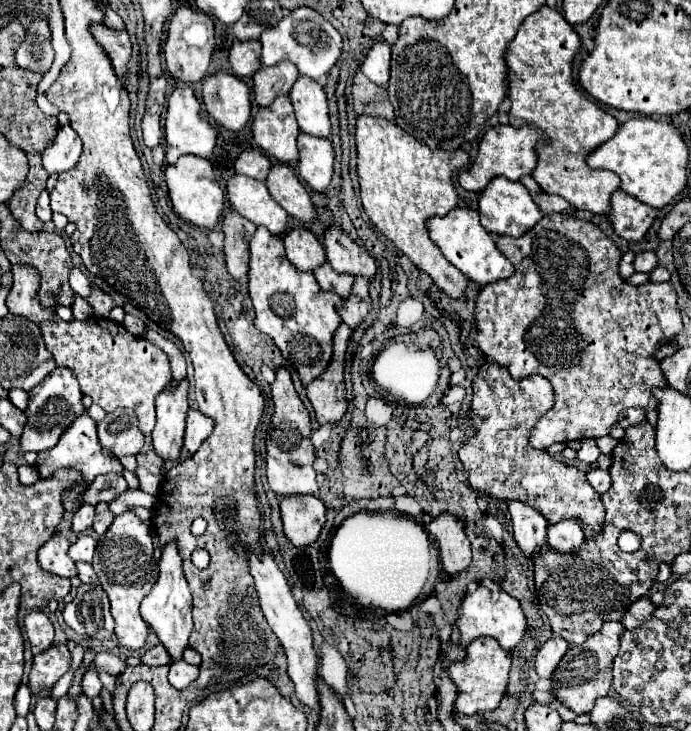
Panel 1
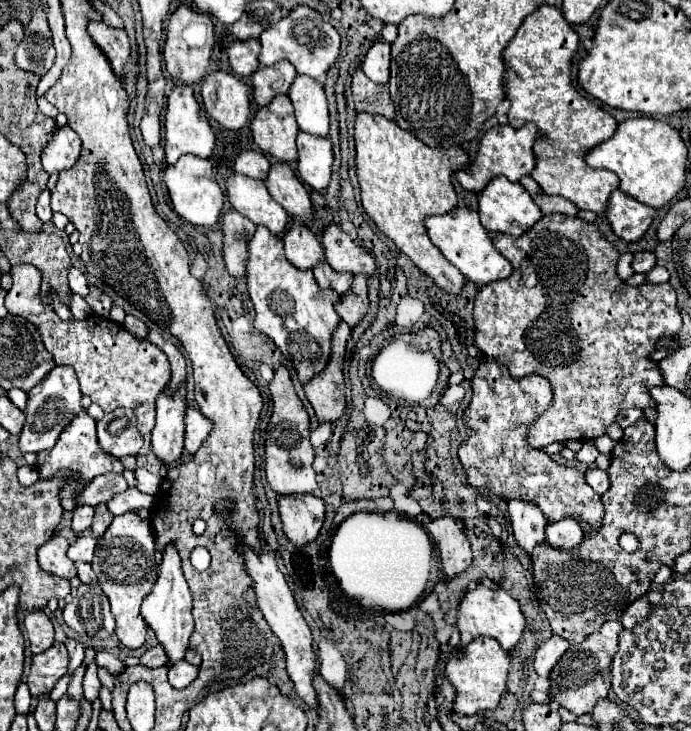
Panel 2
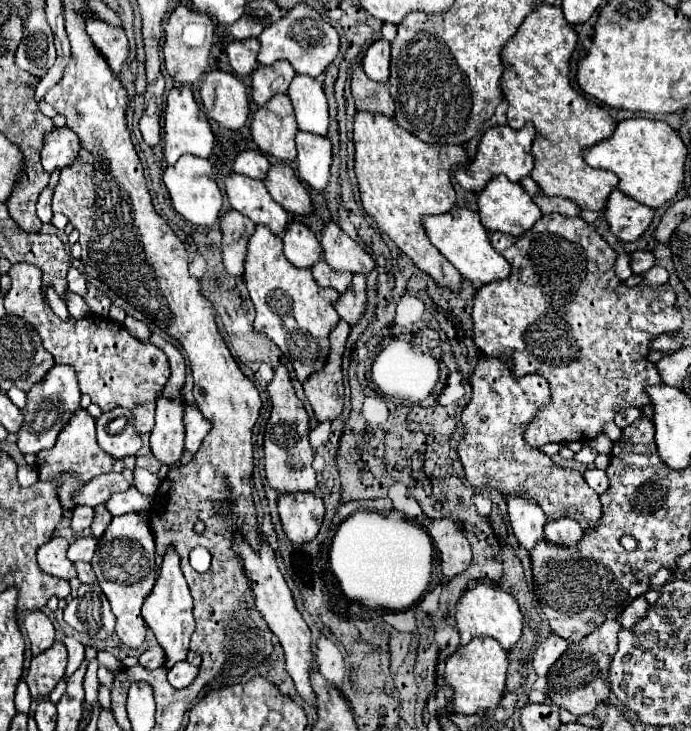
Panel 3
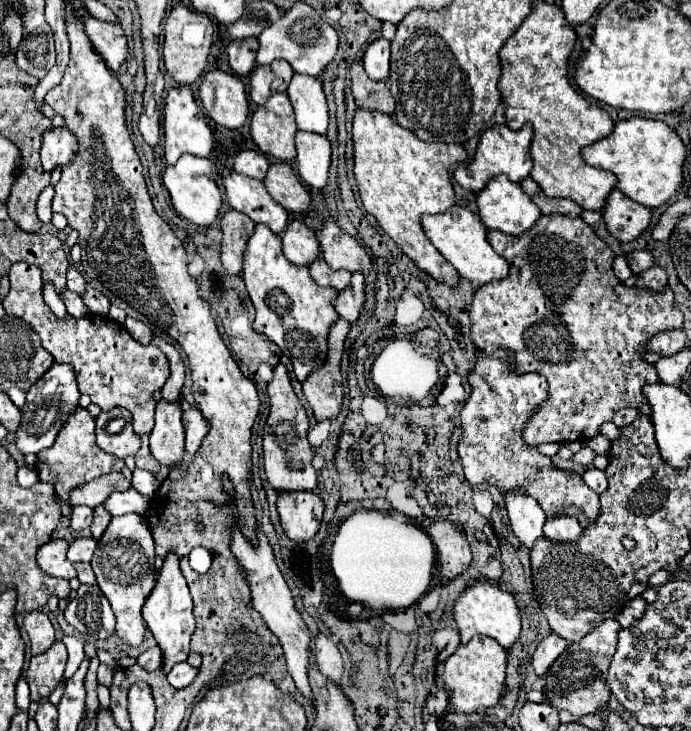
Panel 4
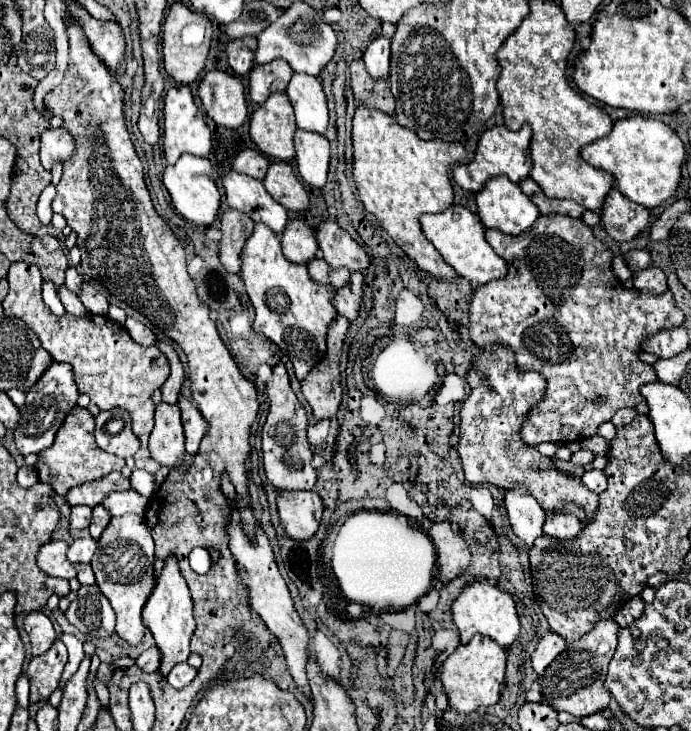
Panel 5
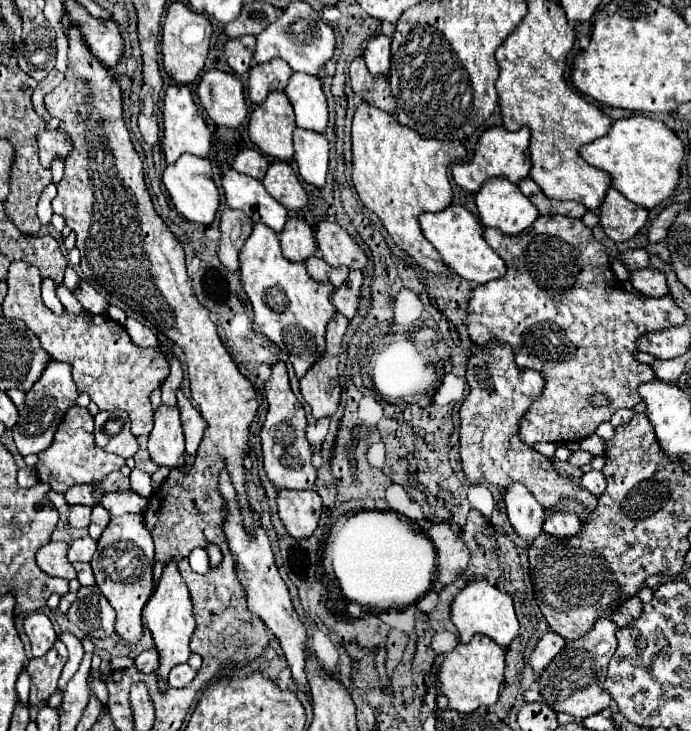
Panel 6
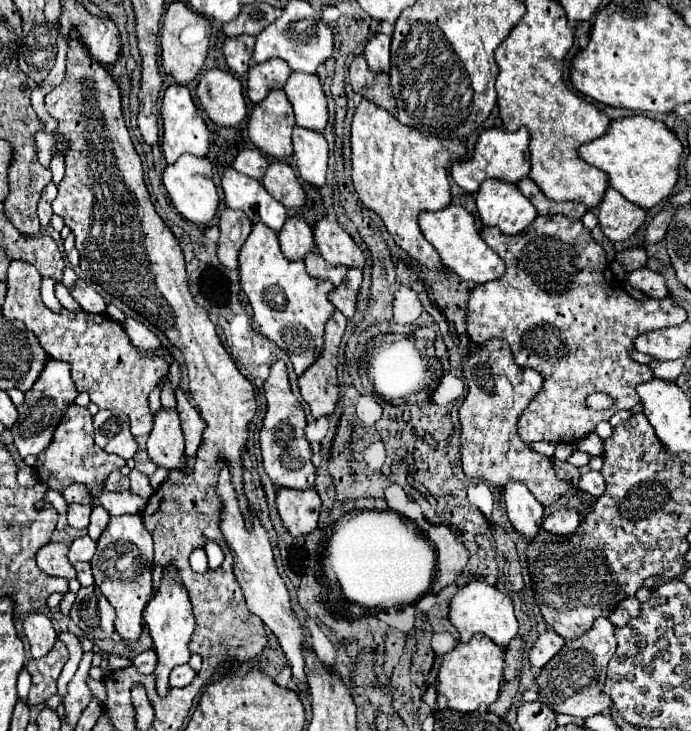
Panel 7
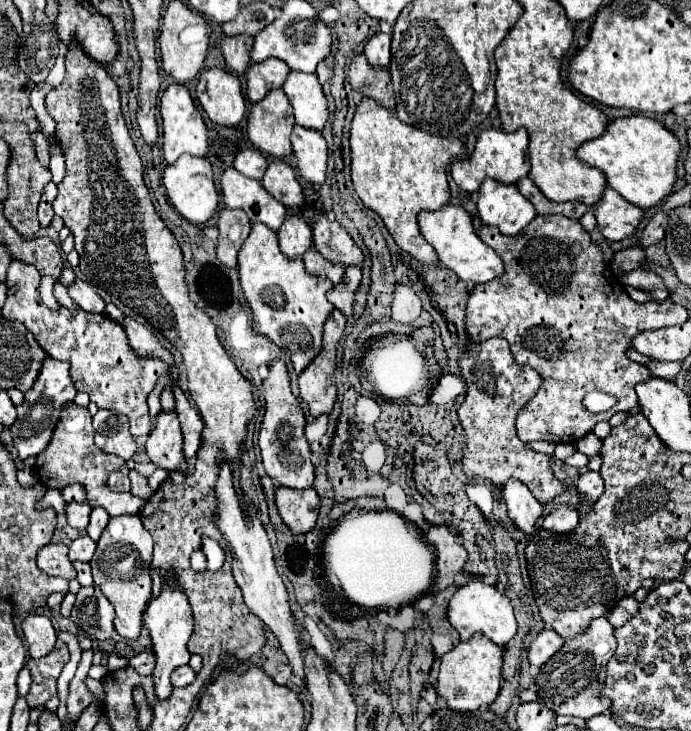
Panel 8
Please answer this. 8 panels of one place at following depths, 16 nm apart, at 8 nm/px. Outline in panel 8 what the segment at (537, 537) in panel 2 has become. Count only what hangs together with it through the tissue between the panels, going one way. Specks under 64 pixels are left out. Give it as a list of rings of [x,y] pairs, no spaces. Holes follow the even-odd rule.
[[[508,480],[502,488],[502,496],[508,506],[508,516],[514,526],[524,532],[530,540],[538,532],[538,522],[542,518],[542,504],[532,496],[532,492],[518,480]]]

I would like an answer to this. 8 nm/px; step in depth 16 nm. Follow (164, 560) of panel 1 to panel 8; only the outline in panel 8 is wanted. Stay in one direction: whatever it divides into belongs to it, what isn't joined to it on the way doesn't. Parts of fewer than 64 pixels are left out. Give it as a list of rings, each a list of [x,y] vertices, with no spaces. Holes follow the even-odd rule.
[[[170,574],[162,580],[162,590],[156,598],[150,600],[150,604],[144,610],[144,626],[150,630],[152,636],[152,650],[156,654],[156,668],[152,672],[156,680],[156,694],[158,698],[168,698],[172,692],[170,684],[170,674],[176,666],[188,664],[190,652],[188,652],[188,640],[194,630],[194,620],[192,620],[192,608],[188,604],[188,596],[184,588],[180,588],[178,580]]]

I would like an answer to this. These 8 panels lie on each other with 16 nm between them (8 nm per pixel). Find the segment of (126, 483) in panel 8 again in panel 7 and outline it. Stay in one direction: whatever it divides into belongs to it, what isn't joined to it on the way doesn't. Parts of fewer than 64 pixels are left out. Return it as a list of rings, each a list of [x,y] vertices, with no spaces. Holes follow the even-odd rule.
[[[112,472],[106,480],[104,480],[104,484],[102,484],[106,490],[110,490],[110,492],[124,492],[124,490],[130,490],[130,480],[128,480],[128,476],[122,476],[120,472]]]

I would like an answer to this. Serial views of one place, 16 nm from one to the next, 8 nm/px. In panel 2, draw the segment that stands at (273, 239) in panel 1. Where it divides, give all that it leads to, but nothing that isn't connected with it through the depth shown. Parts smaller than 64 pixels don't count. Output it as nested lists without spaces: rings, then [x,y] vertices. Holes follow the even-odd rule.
[[[258,226],[248,242],[248,294],[254,302],[256,320],[254,328],[274,340],[286,360],[294,364],[302,384],[318,376],[332,354],[332,332],[340,324],[336,304],[340,296],[322,290],[310,270],[298,270],[284,256],[282,238],[274,236],[268,228]]]

